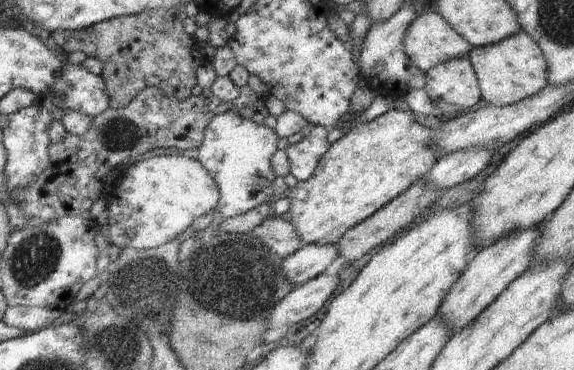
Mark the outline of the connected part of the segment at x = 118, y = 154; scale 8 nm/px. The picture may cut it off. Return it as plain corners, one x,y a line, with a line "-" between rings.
155,86
144,89
135,101
122,108
111,108
105,113
100,113
93,117
94,123
90,127
90,131
83,137
69,134
68,137
62,139
60,143
52,143
49,147
50,165
46,171
38,177
38,181
26,189
20,189
16,193
22,195
20,209
24,212
28,224
37,225
42,222
58,219
66,216
88,216
93,205
97,203
100,197
100,192
104,190
104,181
107,174
122,165
129,165
135,157
140,157
153,149
162,147
177,149
180,153
188,151
188,149
200,149
205,140
206,129
211,125
211,122
222,113
236,113
244,119
254,121
257,125
264,125
264,119
268,117
268,109
266,109
265,96
258,95
256,91
244,87
241,95
232,102
224,102
215,97
211,93
211,89
203,89
202,94
197,97
190,96
188,100
177,101
171,97
164,96

